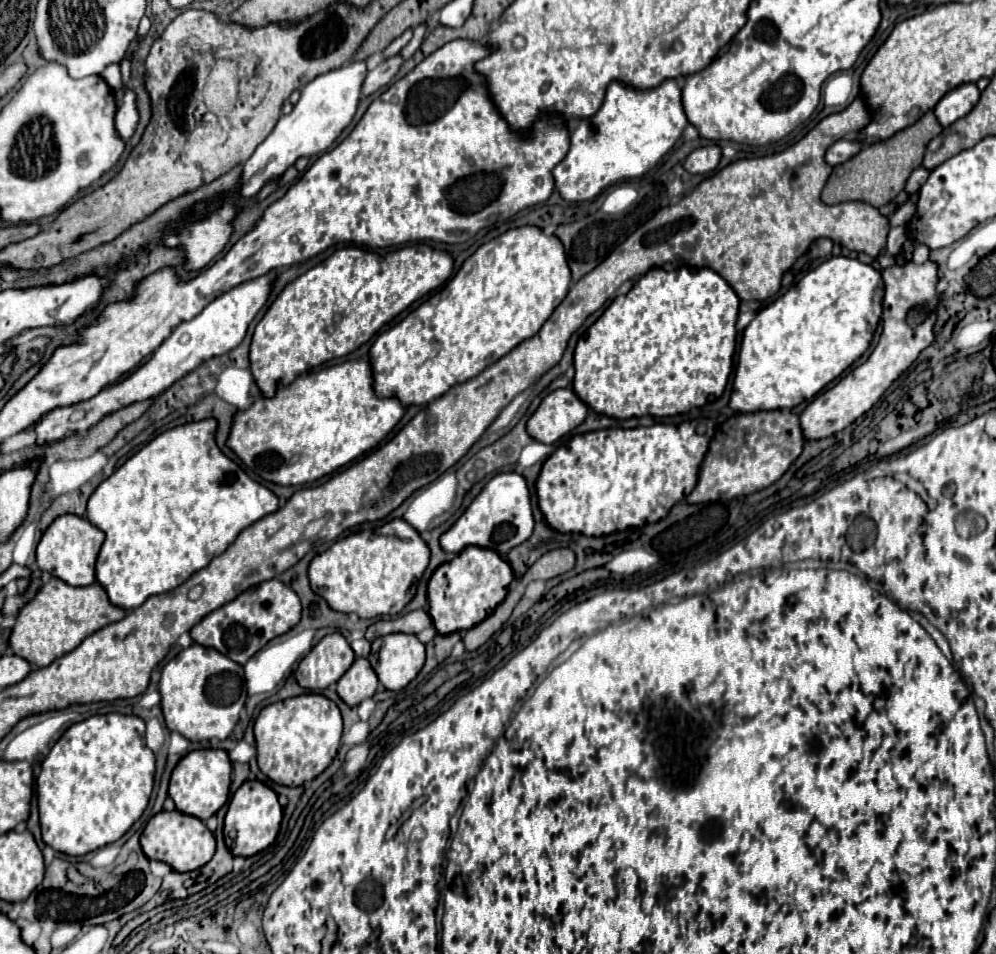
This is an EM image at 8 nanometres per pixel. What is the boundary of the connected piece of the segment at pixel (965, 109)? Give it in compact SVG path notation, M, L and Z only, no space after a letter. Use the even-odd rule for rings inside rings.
M961 84L955 90L947 92L935 106L935 116L941 126L951 126L955 120L967 116L973 106L979 102L979 88L975 84Z

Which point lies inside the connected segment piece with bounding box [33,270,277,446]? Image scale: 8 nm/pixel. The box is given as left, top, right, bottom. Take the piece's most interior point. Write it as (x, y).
(222, 324)

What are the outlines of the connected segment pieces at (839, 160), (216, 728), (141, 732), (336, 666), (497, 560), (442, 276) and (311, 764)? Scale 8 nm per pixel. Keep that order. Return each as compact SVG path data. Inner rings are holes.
M843 138L837 140L835 144L831 144L831 148L825 152L825 162L829 166L837 166L847 162L853 154L857 154L861 150L861 142L853 140L853 138Z
M191 644L163 666L159 692L167 728L191 742L211 738L225 740L239 722L239 714L247 700L243 666L201 644Z
M105 714L73 724L51 748L37 776L37 802L43 842L57 852L83 856L119 840L145 812L155 782L155 754L145 746L145 720L139 716Z
M327 634L297 666L295 678L307 690L323 690L335 684L353 664L355 652L339 634Z
M465 548L463 552L459 552L453 560L441 564L435 574L429 580L429 604L431 604L431 620L437 628L439 634L451 634L451 632L459 632L459 630L469 630L475 624L483 622L487 616L491 616L491 612L505 600L507 596L507 588L513 582L513 572L511 572L511 564L507 564L507 560L503 556L499 556L499 552L491 552L491 548Z
M427 244L405 246L387 256L363 248L335 250L325 262L289 282L257 324L249 360L261 396L271 398L277 384L287 386L309 368L357 350L413 302L443 286L451 270L451 256Z
M301 694L261 710L255 720L257 760L261 772L281 786L301 786L319 776L337 756L343 718L333 700L321 694Z

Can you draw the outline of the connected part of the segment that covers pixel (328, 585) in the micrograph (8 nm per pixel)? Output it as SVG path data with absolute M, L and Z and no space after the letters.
M397 518L375 530L363 530L359 534L351 534L335 542L323 554L317 554L309 564L309 580L313 592L323 596L327 604L337 612L345 612L345 614L353 612L359 618L395 616L415 598L417 584L429 566L429 556L431 556L429 546L419 536L419 532L411 528L411 524L407 524L403 518Z

